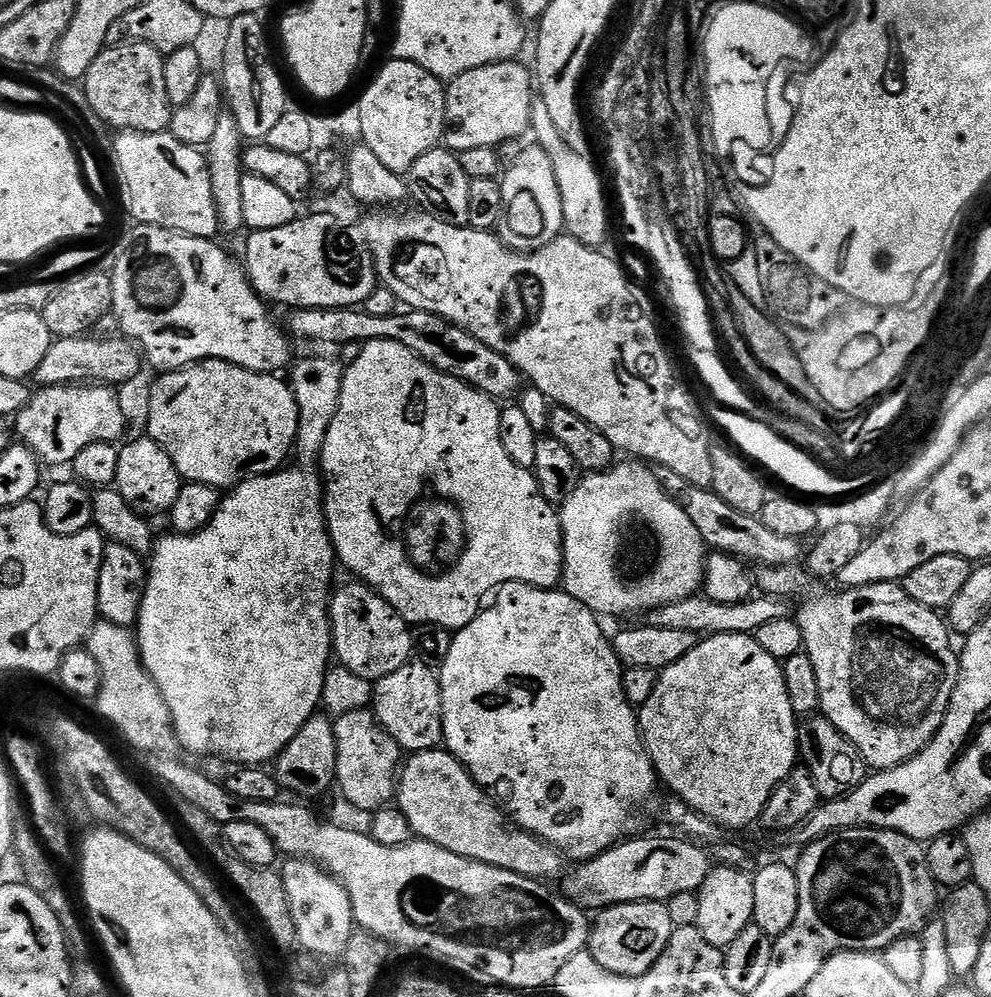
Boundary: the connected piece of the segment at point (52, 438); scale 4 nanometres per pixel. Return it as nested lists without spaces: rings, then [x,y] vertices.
[[[92,382],[82,384],[59,384],[49,388],[41,387],[33,395],[32,399],[22,411],[17,412],[14,417],[14,432],[19,439],[40,459],[41,465],[64,464],[71,465],[72,460],[82,450],[91,444],[107,444],[119,441],[119,436],[126,428],[126,421],[123,416],[122,407],[119,406],[117,393],[108,386],[97,386]]]

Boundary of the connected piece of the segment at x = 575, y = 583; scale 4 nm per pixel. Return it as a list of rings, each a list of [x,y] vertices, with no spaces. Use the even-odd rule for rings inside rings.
[[[617,463],[607,472],[593,472],[585,475],[574,490],[574,494],[570,494],[570,498],[566,498],[566,502],[559,509],[560,525],[564,535],[562,590],[566,594],[570,594],[570,598],[585,604],[590,611],[596,613],[597,617],[600,618],[624,616],[627,612],[647,614],[653,608],[661,608],[663,604],[678,602],[697,595],[704,582],[706,545],[704,539],[698,534],[698,526],[694,526],[694,522],[690,522],[690,514],[686,514],[686,510],[682,510],[682,506],[678,506],[676,500],[671,500],[668,497],[668,493],[656,481],[655,471],[647,463],[628,463],[632,464]],[[631,516],[634,518],[643,516],[643,520],[652,522],[656,532],[660,534],[660,541],[663,541],[663,561],[660,564],[660,569],[656,571],[656,576],[647,579],[647,587],[642,590],[630,588],[620,583],[613,572],[618,530],[623,520]]]

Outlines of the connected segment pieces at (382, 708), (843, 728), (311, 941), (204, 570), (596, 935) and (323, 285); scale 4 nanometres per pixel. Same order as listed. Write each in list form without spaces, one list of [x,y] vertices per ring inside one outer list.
[[[418,659],[404,664],[394,674],[386,674],[375,681],[372,690],[371,711],[379,724],[398,742],[405,753],[425,752],[441,747],[444,739],[442,722],[442,694],[439,675],[429,664]]]
[[[899,583],[867,584],[861,588],[836,590],[833,596],[820,596],[817,600],[810,601],[801,610],[800,616],[798,612],[798,623],[804,635],[803,651],[807,652],[810,662],[814,662],[814,675],[818,678],[820,712],[859,750],[860,757],[869,769],[883,770],[904,764],[930,743],[942,726],[942,718],[948,713],[950,698],[954,694],[954,686],[960,673],[960,657],[957,649],[952,649],[953,637],[937,609],[922,606],[922,602],[914,602],[914,598],[910,598],[910,594],[906,594],[906,590]]]
[[[288,858],[283,862],[285,864],[284,868],[282,867],[282,875],[286,886],[288,909],[296,927],[295,939],[300,940],[305,953],[316,958],[343,957],[354,931],[352,903],[347,890],[313,860]]]
[[[308,356],[305,360],[299,360],[291,365],[290,387],[300,411],[300,429],[296,432],[294,448],[297,453],[300,451],[301,468],[284,466],[275,472],[269,472],[267,476],[252,476],[236,485],[221,499],[220,509],[201,532],[192,536],[161,535],[155,541],[146,564],[148,582],[144,586],[142,606],[134,625],[136,645],[140,648],[144,668],[150,678],[154,678],[170,710],[172,728],[176,732],[179,747],[189,748],[192,752],[209,752],[212,756],[225,756],[226,759],[233,760],[233,765],[236,766],[264,766],[275,761],[292,741],[294,734],[298,734],[298,730],[306,726],[309,718],[317,715],[324,699],[324,679],[334,656],[330,601],[334,591],[332,571],[338,568],[338,561],[328,533],[328,521],[324,518],[324,486],[316,463],[326,442],[330,422],[334,422],[334,414],[338,410],[344,368],[335,359],[327,360],[324,356]]]
[[[639,900],[629,904],[610,904],[606,908],[599,909],[595,916],[590,924],[586,951],[601,966],[609,968],[612,972],[619,972],[621,976],[638,978],[642,974],[646,974],[646,970],[650,970],[650,966],[654,962],[658,962],[662,950],[668,945],[669,938],[672,937],[674,925],[671,922],[670,910],[667,903],[658,900]]]
[[[328,212],[301,215],[278,230],[249,235],[242,264],[256,295],[269,305],[293,308],[354,308],[362,306],[378,287],[376,267],[367,251],[351,248]]]

